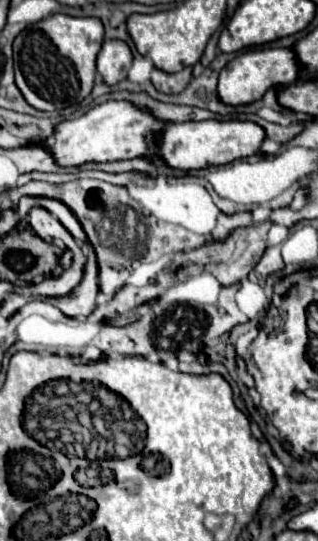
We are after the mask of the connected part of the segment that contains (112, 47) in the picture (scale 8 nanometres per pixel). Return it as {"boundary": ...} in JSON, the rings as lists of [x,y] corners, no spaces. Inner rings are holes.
{"boundary":[[[109,40],[103,42],[103,48],[97,54],[97,72],[101,74],[107,86],[113,86],[127,78],[131,62],[133,62],[133,54],[129,46],[121,40]]]}

